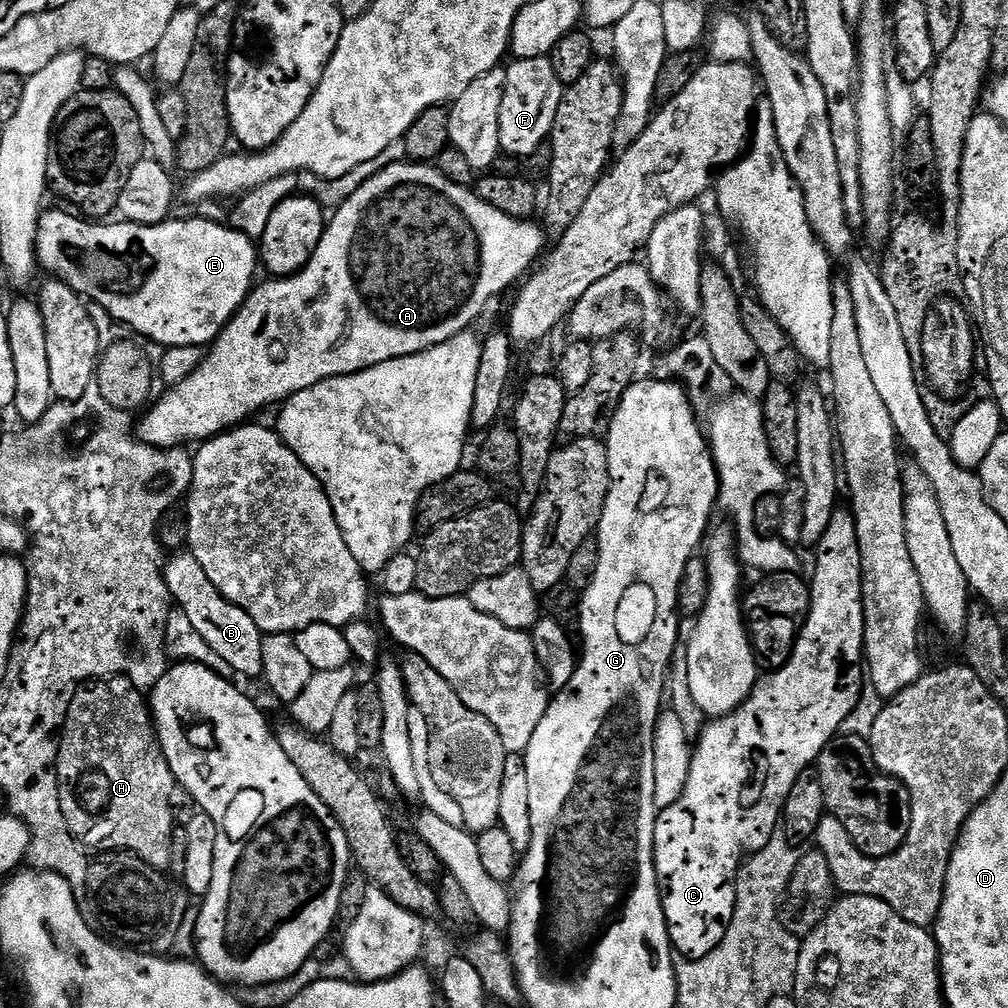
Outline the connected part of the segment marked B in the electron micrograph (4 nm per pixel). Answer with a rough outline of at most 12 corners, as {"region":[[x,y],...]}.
{"region":[[191,554],[163,565],[169,597],[214,654],[263,677],[260,628]]}

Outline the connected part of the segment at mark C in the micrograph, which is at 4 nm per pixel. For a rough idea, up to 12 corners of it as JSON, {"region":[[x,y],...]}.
{"region":[[856,519],[815,545],[812,605],[692,750],[652,860],[672,944],[700,956],[732,871],[860,700]]}

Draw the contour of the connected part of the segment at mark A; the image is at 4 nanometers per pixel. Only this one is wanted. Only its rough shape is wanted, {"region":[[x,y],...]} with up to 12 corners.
{"region":[[382,168],[253,287],[139,443],[210,440],[469,331],[531,219]]}

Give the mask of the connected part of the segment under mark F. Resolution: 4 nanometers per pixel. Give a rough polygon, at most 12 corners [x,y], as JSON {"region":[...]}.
{"region":[[548,56],[513,59],[500,151],[532,156],[556,127],[566,86]]}

